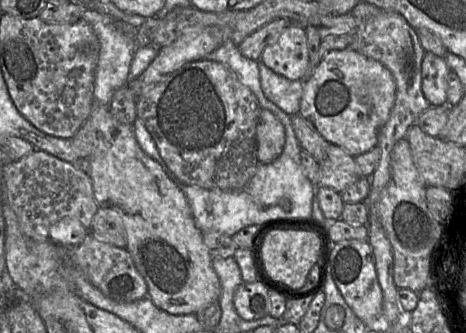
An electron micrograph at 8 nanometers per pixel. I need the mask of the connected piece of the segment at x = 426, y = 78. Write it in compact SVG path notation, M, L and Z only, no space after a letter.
M425 53L421 67L421 89L431 106L446 103L450 72L444 57Z

